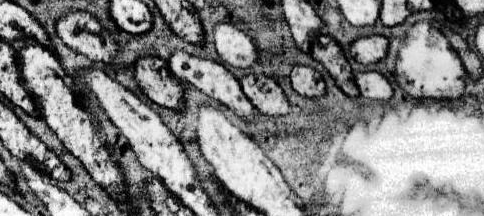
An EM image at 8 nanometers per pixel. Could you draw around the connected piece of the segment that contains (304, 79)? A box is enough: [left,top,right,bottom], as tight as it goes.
[290,65,324,97]

